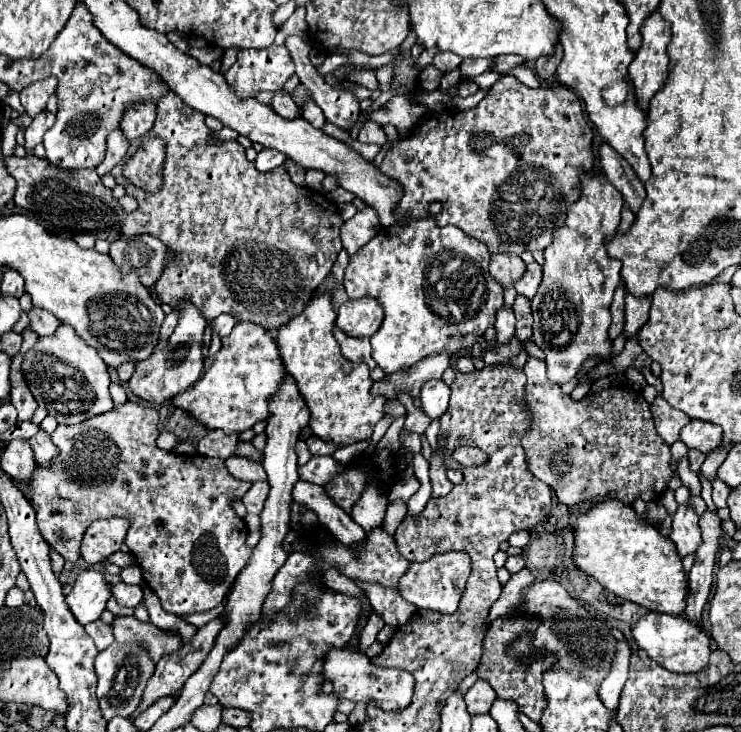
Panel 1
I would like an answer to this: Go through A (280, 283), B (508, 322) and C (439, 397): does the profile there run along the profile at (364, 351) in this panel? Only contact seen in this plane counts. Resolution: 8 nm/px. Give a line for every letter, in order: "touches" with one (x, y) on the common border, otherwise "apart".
A: apart
B: apart
C: apart

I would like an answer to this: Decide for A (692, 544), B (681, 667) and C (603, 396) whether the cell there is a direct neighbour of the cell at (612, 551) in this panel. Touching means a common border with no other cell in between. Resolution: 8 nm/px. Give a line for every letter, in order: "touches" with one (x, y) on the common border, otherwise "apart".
A: touches (675, 547)
B: touches (666, 613)
C: touches (620, 501)

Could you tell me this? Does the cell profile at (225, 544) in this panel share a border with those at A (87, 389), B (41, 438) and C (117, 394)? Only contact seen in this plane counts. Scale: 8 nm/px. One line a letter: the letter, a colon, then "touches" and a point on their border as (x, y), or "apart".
A: touches (86, 419)
B: touches (57, 455)
C: touches (120, 405)

